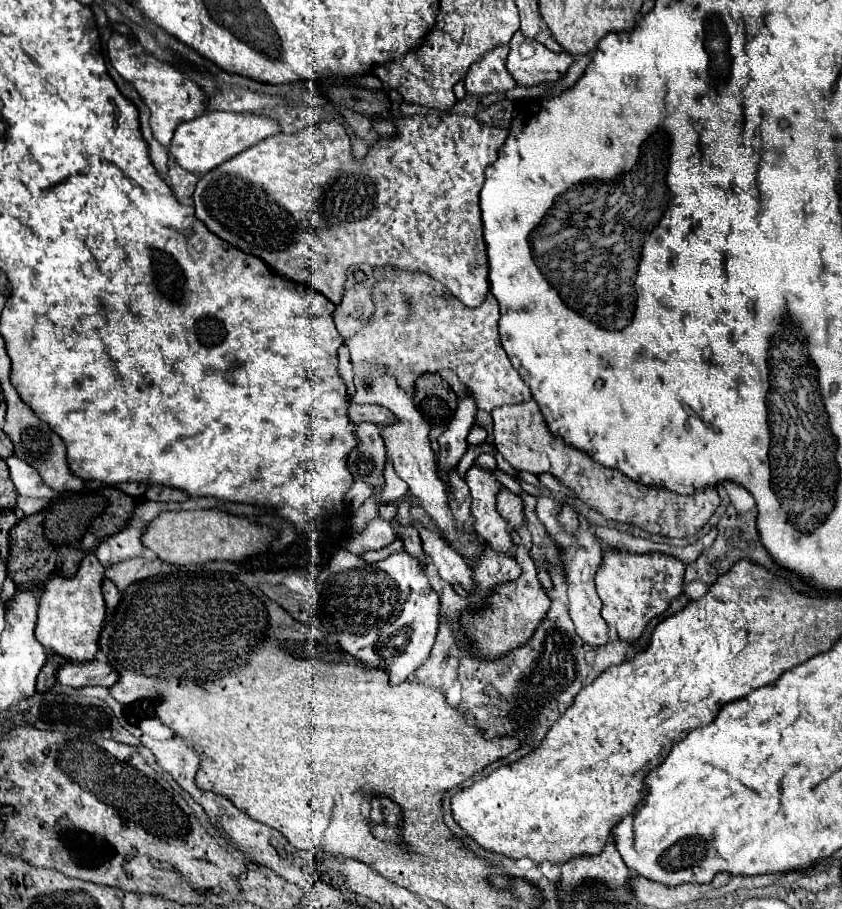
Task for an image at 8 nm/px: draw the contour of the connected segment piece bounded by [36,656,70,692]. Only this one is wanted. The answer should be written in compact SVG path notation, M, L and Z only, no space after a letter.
M50 656L40 670L36 690L46 692L54 684L54 672L58 672L58 664L66 664L66 662L70 662L70 660L62 660L62 656Z

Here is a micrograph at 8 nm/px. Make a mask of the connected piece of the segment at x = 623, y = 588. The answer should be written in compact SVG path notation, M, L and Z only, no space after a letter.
M608 548L594 576L596 590L602 600L602 618L608 622L608 626L616 628L622 640L634 642L644 634L646 624L654 616L662 614L676 596L680 596L684 590L682 580L684 564L674 556L662 552L634 554L628 550Z

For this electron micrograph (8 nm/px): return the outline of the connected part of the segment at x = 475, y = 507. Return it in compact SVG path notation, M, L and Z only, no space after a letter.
M472 466L466 472L466 484L472 494L472 516L476 520L476 532L498 552L510 548L510 534L506 530L506 520L496 510L496 494L500 492L500 482L496 476L480 466Z

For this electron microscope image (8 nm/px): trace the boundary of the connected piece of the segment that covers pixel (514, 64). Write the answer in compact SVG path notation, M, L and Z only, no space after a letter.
M516 32L510 40L506 68L518 86L558 82L570 64L572 56L568 52L550 52L544 44L524 38L522 32Z

